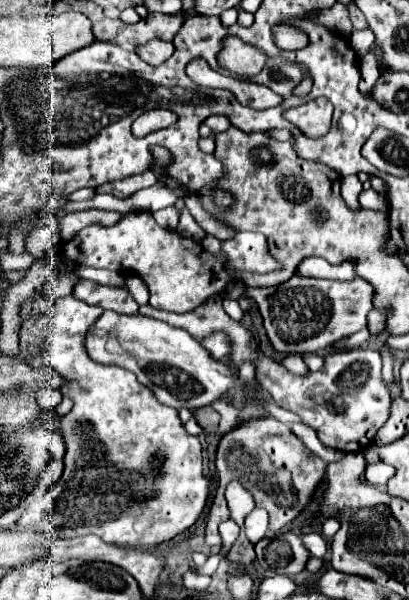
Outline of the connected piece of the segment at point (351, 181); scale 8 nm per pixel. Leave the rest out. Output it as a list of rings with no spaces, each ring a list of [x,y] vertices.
[[[347,175],[341,183],[341,195],[345,197],[345,203],[351,207],[351,209],[359,209],[359,193],[361,193],[361,181],[357,179],[357,175]]]

